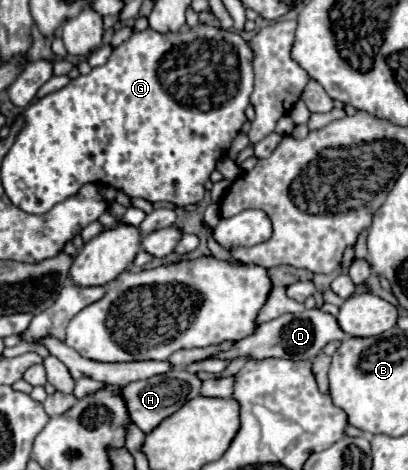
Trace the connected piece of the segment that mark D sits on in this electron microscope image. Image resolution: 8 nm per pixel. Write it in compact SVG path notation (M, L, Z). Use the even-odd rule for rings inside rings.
M304 310L298 314L282 314L270 322L262 322L252 336L246 336L244 340L236 342L230 350L222 350L218 354L212 354L210 358L216 360L236 360L236 358L248 358L248 360L266 360L266 358L284 358L284 360L312 360L322 352L322 348L330 340L342 340L344 332L340 332L340 326L336 324L336 318L330 314L324 314L322 310Z

